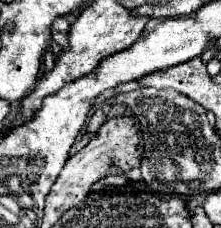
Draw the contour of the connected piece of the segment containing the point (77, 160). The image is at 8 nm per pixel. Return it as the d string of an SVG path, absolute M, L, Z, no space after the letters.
M131 117L107 119L99 129L99 137L89 141L79 153L69 157L65 169L57 177L45 203L65 203L65 211L71 207L77 207L83 201L83 197L89 193L91 185L109 175L109 167L117 167L121 173L127 173L139 167L139 161L141 161L139 143L141 143L141 129Z

